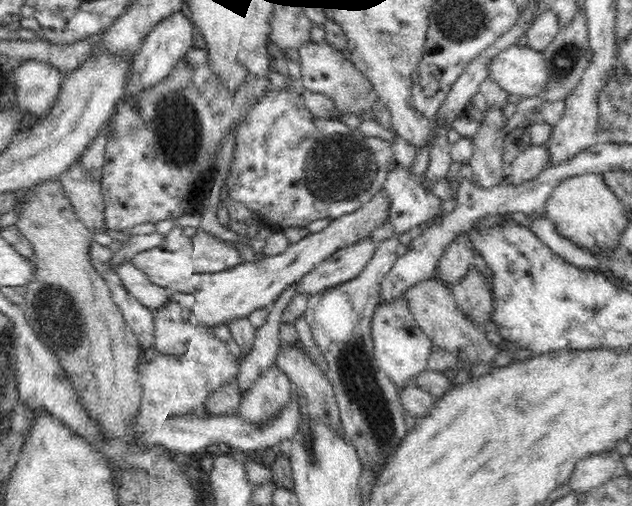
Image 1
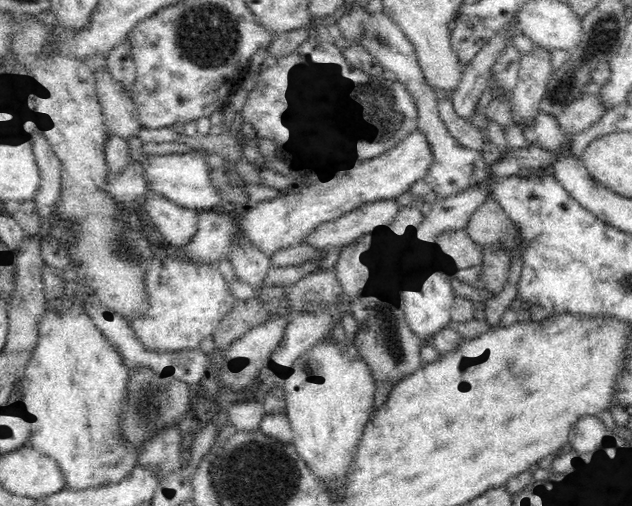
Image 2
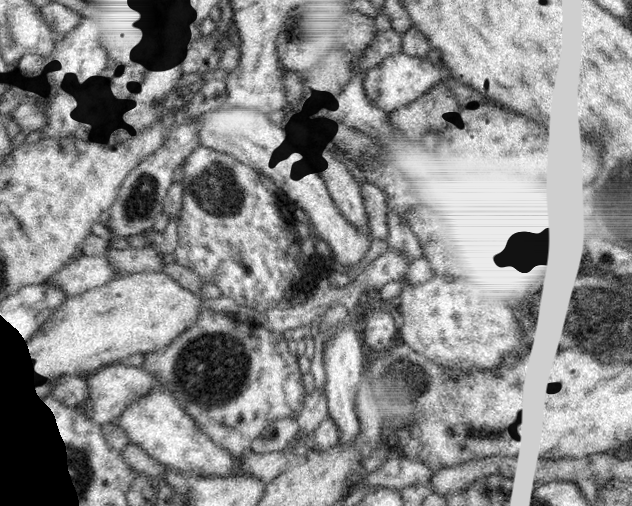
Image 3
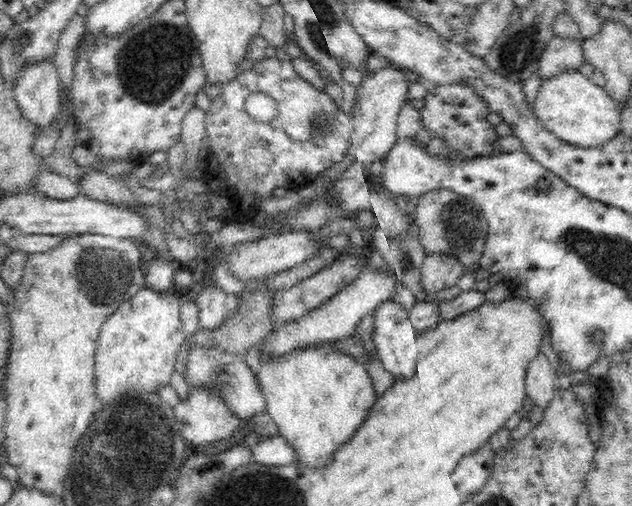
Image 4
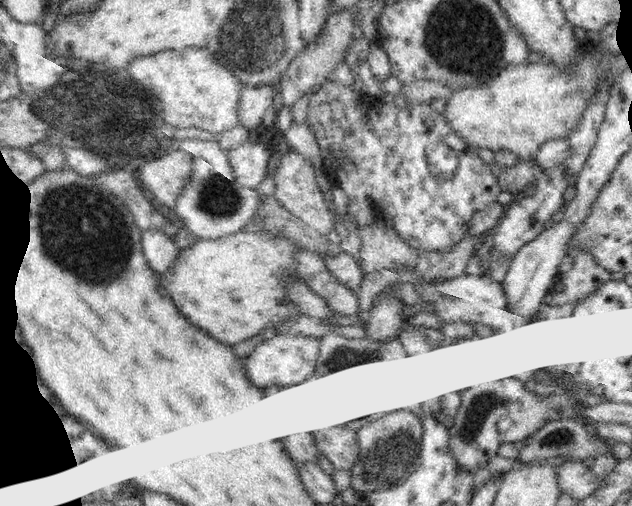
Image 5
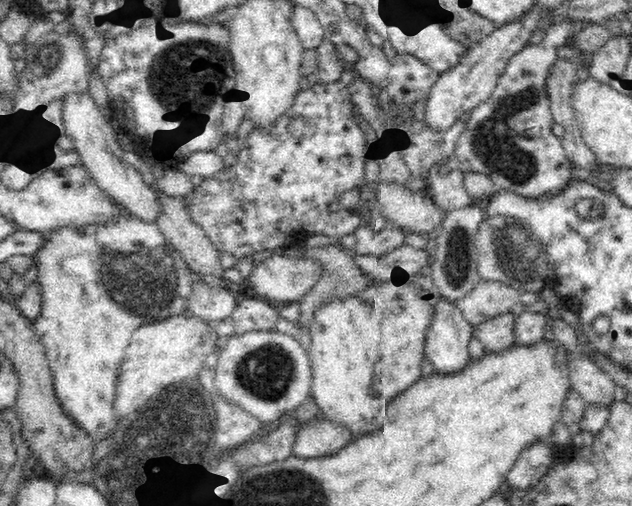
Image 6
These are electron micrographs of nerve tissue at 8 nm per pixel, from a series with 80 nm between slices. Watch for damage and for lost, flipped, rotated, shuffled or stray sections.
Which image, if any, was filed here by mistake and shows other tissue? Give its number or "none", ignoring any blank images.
none

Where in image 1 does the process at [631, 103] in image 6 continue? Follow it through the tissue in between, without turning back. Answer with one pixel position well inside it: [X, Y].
[586, 211]

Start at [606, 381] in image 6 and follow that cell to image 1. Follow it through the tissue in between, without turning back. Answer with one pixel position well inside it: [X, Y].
[591, 472]

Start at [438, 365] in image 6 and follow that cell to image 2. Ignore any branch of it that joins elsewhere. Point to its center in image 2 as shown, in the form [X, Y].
[428, 296]

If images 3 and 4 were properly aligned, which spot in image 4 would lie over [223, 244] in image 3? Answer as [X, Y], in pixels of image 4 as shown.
[272, 103]

